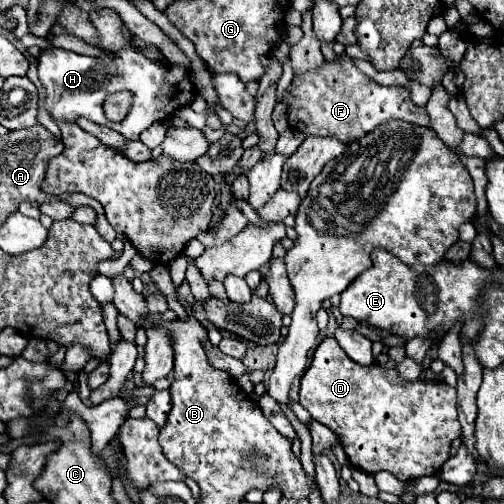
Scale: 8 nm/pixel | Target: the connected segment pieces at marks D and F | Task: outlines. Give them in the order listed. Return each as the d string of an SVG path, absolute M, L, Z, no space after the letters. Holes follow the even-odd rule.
M325 337L315 349L313 361L307 373L301 377L299 403L311 413L313 419L317 419L335 435L339 435L351 465L369 475L389 471L399 481L409 481L411 477L417 479L423 475L437 473L449 457L451 441L461 437L461 425L457 421L455 407L457 391L453 387L443 381L403 381L393 369L383 369L379 365L359 365L345 355L335 337Z
M339 55L335 61L325 61L321 69L295 73L291 87L287 91L291 93L289 125L301 131L303 135L315 135L315 137L327 135L343 143L353 143L359 137L371 133L371 129L391 119L431 127L427 109L411 101L407 87L377 85L355 67L355 59L351 59L349 55ZM303 91L305 91L305 109L303 109Z

